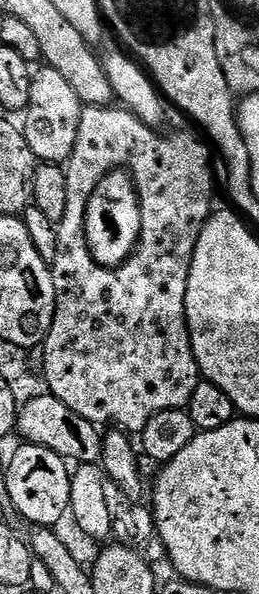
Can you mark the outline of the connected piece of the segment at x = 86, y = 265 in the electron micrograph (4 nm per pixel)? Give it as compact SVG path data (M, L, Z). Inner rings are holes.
M89 106L83 107L82 117L80 118L80 130L76 134L76 146L72 150L69 160L66 161L64 167L66 169L66 181L68 182L68 202L64 209L64 218L60 218L60 222L56 226L58 229L58 237L56 238L56 258L50 269L52 274L52 282L56 286L56 310L54 311L54 317L52 318L52 326L48 330L46 335L46 343L41 345L40 353L42 352L42 370L41 375L44 377L45 387L48 389L49 395L60 398L60 402L64 402L64 406L68 406L68 410L76 410L76 414L80 414L80 418L84 418L88 422L97 424L99 426L113 426L115 429L121 430L127 434L141 434L144 430L144 426L148 426L148 422L156 414L160 414L164 410L176 410L177 408L185 409L186 403L192 398L192 390L196 390L196 386L200 383L200 373L198 370L198 363L194 357L194 351L192 350L192 342L190 341L190 327L186 325L186 295L188 294L188 274L192 270L192 258L196 254L196 242L200 238L202 228L207 224L212 215L212 209L210 209L210 199L214 196L214 172L210 169L210 152L212 156L212 148L209 143L197 131L194 132L174 132L171 136L165 136L164 131L159 130L157 127L150 127L136 117L129 111L129 109L123 106L107 106L104 108L91 108ZM132 169L132 175L134 178L134 188L138 192L138 201L142 207L142 217L140 218L140 238L138 244L134 248L134 252L128 257L125 262L116 269L102 268L92 258L92 254L88 250L88 242L86 241L86 231L84 230L84 218L86 217L86 207L88 206L88 198L92 194L92 190L96 190L98 183L105 178L110 172L116 172L119 170Z

